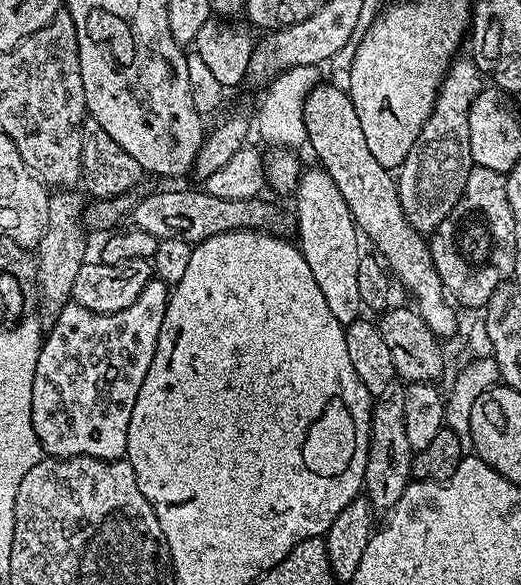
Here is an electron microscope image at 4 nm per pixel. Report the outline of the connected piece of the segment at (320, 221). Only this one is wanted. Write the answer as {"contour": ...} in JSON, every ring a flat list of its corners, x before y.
{"contour":[[318,167,302,170,299,184,293,190,294,197,293,217,297,222,297,233,299,229,298,247,303,252,305,263,309,263,309,271,313,271,313,279,317,279,317,287,321,287,321,295,325,295,329,312,337,318,337,323,349,326,365,313,357,284,361,234,353,215,345,199,341,199,337,183,333,183,326,171]]}

